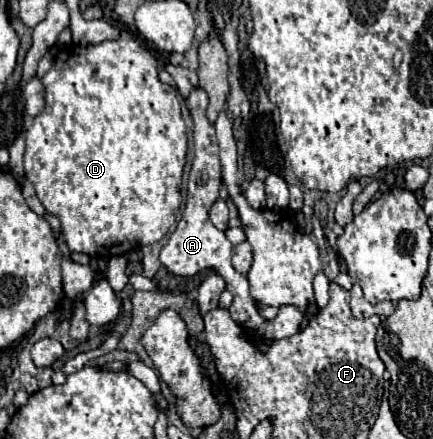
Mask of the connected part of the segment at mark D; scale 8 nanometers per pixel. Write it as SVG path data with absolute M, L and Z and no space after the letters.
M122 30L122 34L116 40L104 40L100 44L92 44L84 48L72 48L72 46L62 48L54 58L52 68L42 76L46 108L34 118L32 126L26 132L24 172L26 172L26 178L34 184L36 196L44 204L44 208L60 218L66 244L70 246L72 252L84 252L91 257L104 256L104 259L109 259L110 255L124 255L132 248L158 242L168 232L168 228L176 222L176 212L182 204L180 184L182 184L182 170L186 164L188 140L186 140L186 126L182 120L178 94L172 86L166 86L160 82L158 66L160 66L158 58L150 50L146 50L132 34Z

